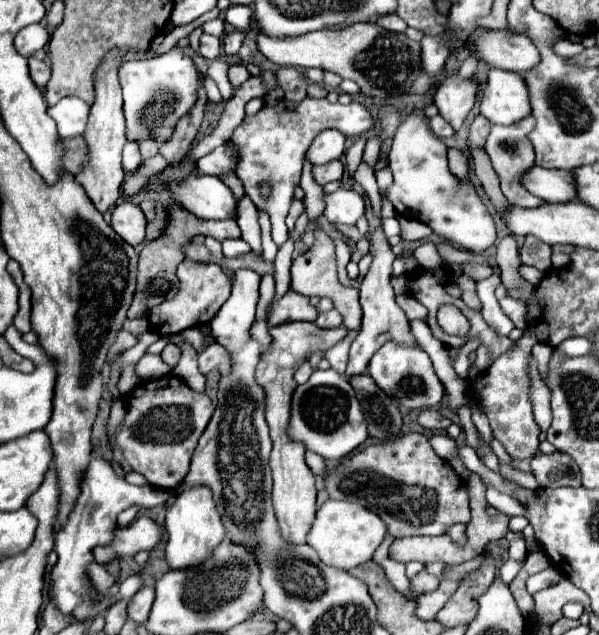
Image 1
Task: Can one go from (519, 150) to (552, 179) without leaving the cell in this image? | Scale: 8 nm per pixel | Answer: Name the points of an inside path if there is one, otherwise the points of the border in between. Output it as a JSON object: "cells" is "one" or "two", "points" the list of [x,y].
{"cells":"two","points":[[535,165],[531,166],[531,169],[523,174],[521,183],[523,188],[526,188],[531,194],[542,198],[544,203]]}

